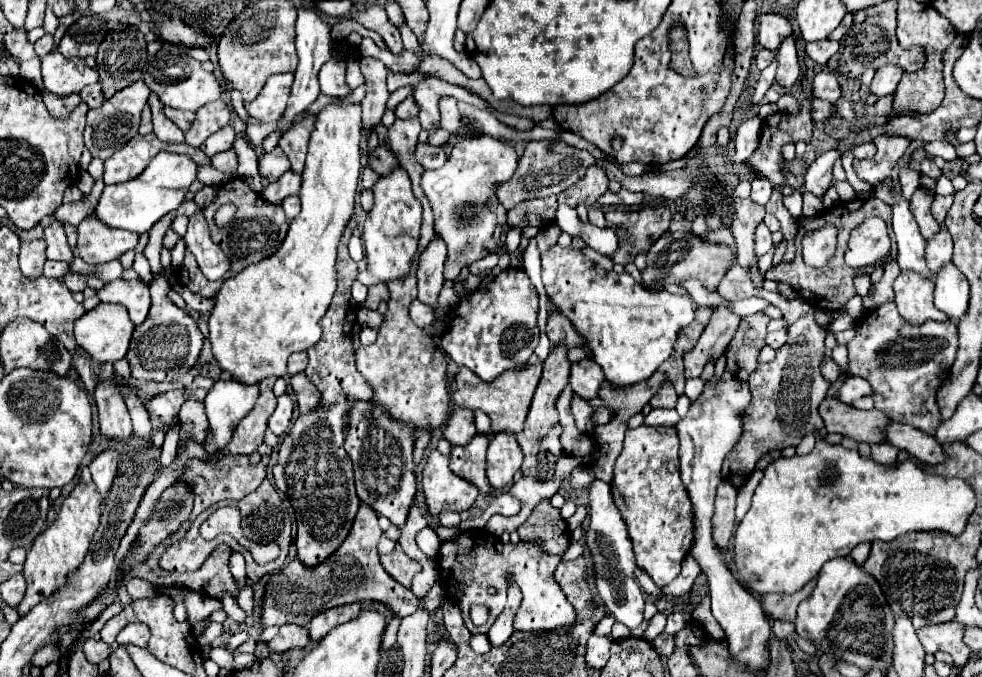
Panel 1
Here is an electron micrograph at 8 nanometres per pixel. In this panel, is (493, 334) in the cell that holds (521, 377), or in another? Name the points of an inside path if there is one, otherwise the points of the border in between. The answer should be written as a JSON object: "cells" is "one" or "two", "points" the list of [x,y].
{"cells":"two","points":[[457,368],[469,368],[484,382],[492,382],[502,372],[521,368],[524,364],[528,363],[530,356],[535,354]]}

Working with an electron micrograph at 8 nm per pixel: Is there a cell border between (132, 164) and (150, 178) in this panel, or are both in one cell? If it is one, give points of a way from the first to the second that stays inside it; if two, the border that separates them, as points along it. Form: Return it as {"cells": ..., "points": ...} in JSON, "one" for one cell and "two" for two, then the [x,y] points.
{"cells":"two","points":[[105,185],[121,184],[122,182],[133,180],[144,172],[150,160],[160,152]]}

